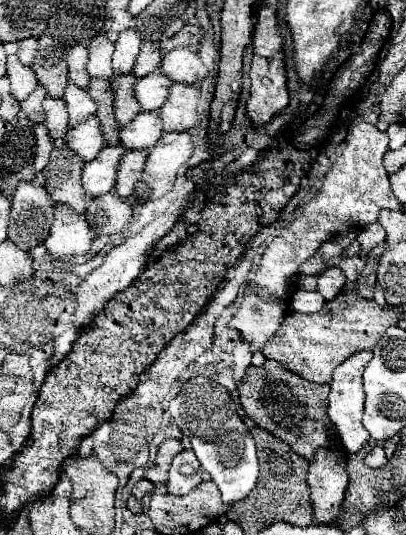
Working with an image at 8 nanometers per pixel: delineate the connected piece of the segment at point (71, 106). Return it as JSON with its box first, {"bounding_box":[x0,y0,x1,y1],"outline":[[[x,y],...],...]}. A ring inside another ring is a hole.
{"bounding_box":[64,84,96,128],"outline":[[[68,84],[66,90],[64,90],[64,102],[66,102],[66,108],[68,108],[68,126],[74,128],[78,126],[80,122],[84,122],[90,114],[96,112],[96,104],[94,100],[88,96],[86,90],[80,90],[76,88],[74,84]]]}

